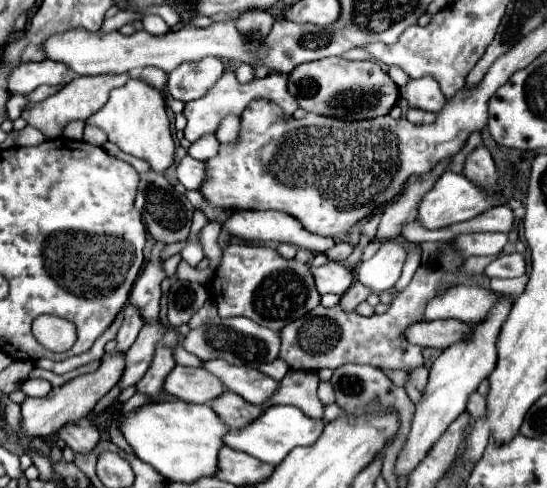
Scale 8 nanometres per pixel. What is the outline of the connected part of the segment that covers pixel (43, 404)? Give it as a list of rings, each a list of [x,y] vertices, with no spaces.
[[[105,353],[97,371],[79,375],[61,387],[53,387],[45,397],[27,397],[25,407],[23,407],[25,435],[47,437],[51,433],[57,433],[65,423],[87,417],[93,411],[93,407],[97,405],[97,401],[101,397],[105,397],[115,383],[119,383],[123,369],[125,369],[125,353],[111,353],[111,355]]]

